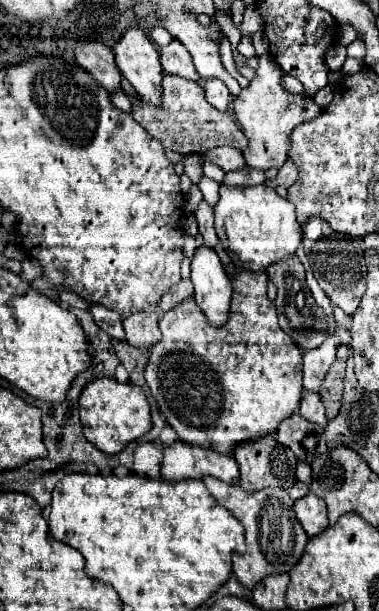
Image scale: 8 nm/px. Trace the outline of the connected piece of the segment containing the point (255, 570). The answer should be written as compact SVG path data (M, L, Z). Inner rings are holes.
M205 480L209 494L217 500L219 506L227 508L245 528L245 554L233 554L233 574L237 580L253 590L265 576L289 572L305 552L307 536L293 512L293 500L287 492L279 488L267 488L265 492L245 492L241 486L229 488L229 484L221 484L221 480Z

